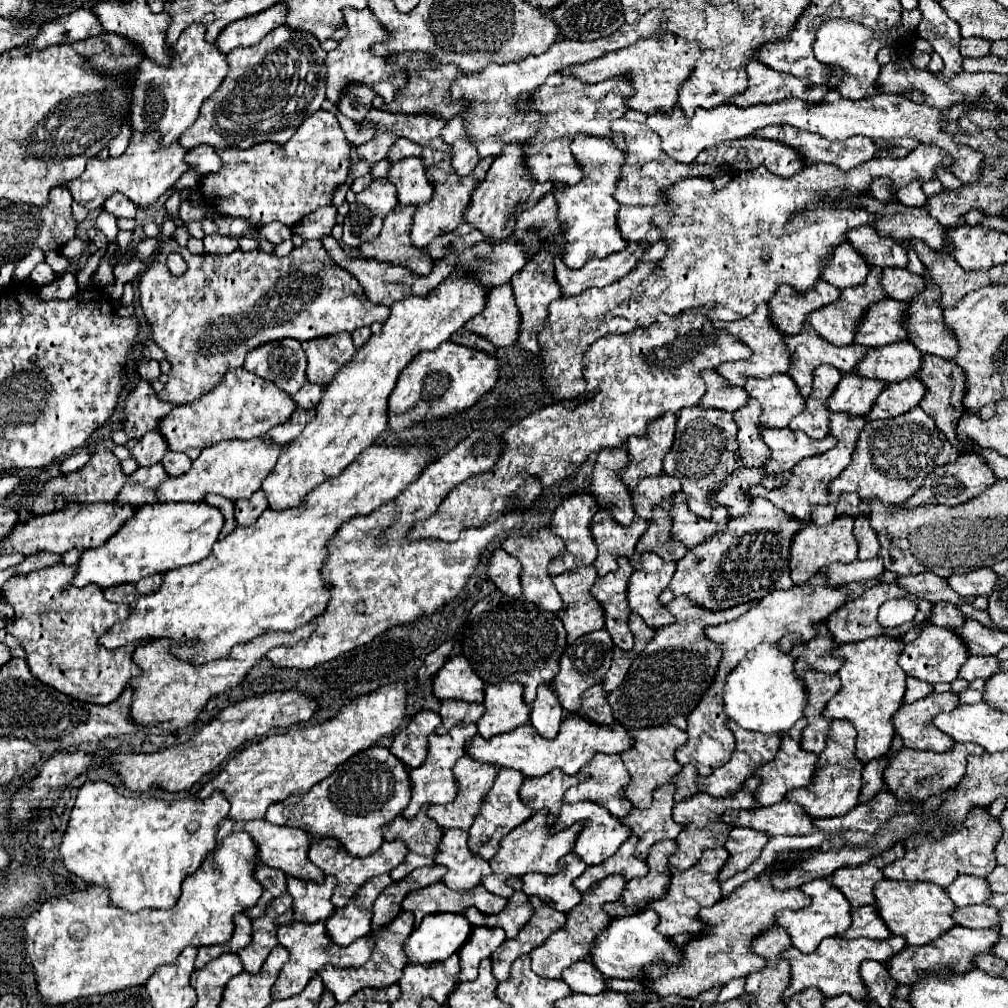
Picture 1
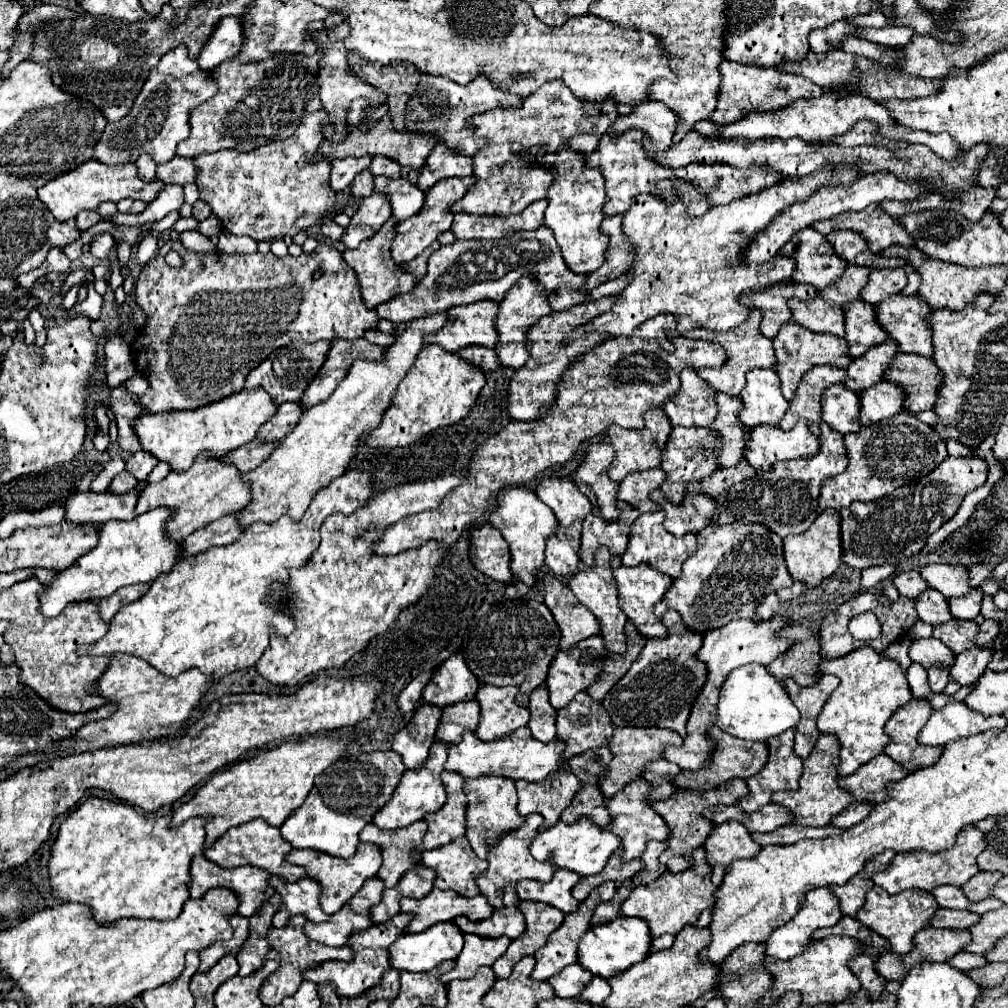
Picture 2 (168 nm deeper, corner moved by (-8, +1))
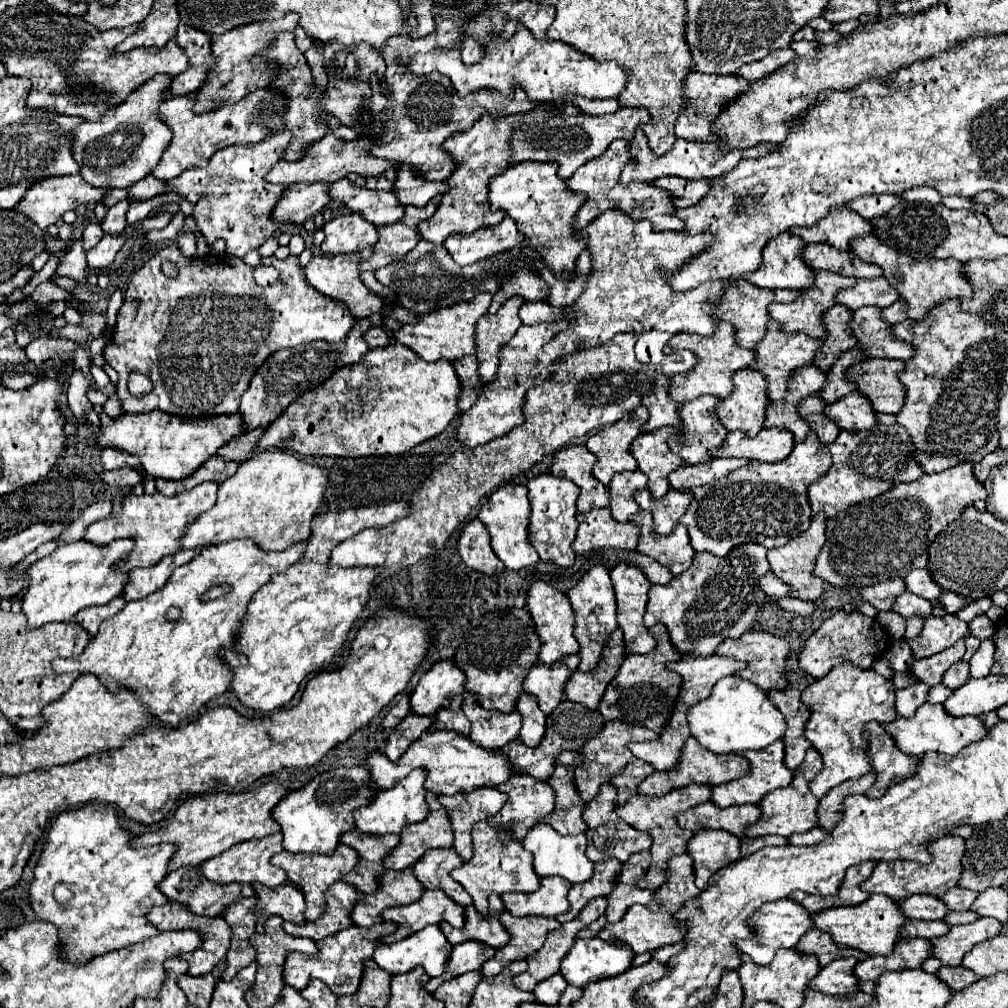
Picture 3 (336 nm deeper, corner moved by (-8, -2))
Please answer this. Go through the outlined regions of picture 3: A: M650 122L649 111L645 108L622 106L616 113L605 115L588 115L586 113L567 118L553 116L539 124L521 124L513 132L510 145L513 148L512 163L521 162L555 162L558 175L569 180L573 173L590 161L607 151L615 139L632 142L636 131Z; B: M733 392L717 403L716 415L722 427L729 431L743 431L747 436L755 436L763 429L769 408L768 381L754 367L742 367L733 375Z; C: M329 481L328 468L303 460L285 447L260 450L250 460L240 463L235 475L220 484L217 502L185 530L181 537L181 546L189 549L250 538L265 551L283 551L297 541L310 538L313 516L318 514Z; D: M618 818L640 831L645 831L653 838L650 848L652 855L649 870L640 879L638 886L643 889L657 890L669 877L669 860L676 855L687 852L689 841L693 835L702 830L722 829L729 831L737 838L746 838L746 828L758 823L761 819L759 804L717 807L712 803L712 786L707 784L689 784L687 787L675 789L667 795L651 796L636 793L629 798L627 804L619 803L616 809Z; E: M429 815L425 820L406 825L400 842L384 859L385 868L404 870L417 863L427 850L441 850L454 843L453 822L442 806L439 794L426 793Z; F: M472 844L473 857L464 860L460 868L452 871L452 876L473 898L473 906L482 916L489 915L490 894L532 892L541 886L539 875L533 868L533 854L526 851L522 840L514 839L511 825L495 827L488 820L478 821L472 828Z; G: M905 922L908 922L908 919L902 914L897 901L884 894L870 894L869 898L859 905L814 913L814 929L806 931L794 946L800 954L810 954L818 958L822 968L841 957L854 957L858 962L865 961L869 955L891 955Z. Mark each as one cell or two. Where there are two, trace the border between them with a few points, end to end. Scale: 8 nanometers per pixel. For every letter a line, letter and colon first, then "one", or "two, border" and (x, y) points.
A: one
B: one
C: one
D: two, border (711, 800), (690, 806), (676, 817), (681, 826), (689, 828), (694, 833)
E: one
F: one
G: two, border (814, 928), (824, 930), (840, 946), (851, 946), (869, 954)

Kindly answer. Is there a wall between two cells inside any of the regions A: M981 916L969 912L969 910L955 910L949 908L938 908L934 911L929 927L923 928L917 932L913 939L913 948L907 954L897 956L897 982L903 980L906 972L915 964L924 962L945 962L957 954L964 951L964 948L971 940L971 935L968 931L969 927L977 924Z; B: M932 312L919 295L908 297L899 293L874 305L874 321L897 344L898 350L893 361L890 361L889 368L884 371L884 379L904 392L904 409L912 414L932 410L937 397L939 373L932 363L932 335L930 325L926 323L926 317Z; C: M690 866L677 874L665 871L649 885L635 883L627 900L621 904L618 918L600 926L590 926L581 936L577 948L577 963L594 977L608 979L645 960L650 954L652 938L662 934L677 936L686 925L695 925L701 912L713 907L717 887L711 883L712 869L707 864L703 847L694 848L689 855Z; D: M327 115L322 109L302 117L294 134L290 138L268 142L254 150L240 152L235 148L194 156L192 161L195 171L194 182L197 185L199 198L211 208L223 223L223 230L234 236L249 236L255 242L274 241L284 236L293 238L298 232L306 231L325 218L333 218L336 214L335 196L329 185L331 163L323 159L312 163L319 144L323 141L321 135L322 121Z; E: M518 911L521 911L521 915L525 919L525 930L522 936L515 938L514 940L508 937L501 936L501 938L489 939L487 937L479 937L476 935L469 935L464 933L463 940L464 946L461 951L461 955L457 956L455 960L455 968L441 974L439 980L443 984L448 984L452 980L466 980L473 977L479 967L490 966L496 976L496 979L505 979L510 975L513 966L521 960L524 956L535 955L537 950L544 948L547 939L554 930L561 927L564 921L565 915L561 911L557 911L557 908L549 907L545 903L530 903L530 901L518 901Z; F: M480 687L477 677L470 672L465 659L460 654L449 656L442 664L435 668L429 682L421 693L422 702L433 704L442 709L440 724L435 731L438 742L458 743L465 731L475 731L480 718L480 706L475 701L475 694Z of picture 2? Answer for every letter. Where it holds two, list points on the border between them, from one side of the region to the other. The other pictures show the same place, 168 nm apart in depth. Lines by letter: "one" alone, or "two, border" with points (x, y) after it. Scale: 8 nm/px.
A: two, border (929, 927), (948, 929), (967, 929)
B: two, border (898, 353), (917, 353), (930, 358)
C: two, border (621, 915), (641, 918), (648, 925), (649, 934), (652, 937)
D: one
E: two, border (511, 940), (504, 954), (490, 966)
F: two, border (474, 699), (459, 701), (441, 708)

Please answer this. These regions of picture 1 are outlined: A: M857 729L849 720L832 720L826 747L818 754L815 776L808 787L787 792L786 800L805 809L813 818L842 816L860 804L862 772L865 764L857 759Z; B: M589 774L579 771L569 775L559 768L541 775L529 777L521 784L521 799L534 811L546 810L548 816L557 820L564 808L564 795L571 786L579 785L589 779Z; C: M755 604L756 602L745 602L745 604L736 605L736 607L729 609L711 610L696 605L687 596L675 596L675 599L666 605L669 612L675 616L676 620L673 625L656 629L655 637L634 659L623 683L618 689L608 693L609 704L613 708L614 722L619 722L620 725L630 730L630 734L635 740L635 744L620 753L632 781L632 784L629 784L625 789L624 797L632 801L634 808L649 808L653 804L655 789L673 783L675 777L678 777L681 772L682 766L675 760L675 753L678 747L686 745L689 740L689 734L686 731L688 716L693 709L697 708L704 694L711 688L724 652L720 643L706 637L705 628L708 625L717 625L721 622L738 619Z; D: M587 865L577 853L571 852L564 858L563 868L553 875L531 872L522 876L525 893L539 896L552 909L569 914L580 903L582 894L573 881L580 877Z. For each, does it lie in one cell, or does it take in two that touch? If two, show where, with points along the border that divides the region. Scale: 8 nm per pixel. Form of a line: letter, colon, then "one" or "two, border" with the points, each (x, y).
A: one
B: one
C: two, border (630, 730), (632, 728), (665, 724), (674, 724), (685, 730)
D: one

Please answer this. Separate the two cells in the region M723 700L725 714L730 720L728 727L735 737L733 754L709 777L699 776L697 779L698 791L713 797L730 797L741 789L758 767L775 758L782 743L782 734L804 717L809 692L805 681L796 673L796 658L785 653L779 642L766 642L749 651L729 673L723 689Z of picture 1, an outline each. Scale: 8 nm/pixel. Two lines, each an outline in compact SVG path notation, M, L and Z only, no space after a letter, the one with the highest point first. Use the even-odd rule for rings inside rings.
M766 642L753 648L729 673L723 689L725 714L743 729L760 733L784 734L808 708L809 692L796 673L796 658L785 653L779 642Z
M732 720L728 721L728 727L735 737L735 746L729 761L726 761L718 769L713 770L709 777L699 776L697 779L698 791L708 793L709 796L713 797L730 797L732 793L741 789L745 780L753 776L758 767L761 767L764 763L769 763L775 758L775 754L779 751L782 743L782 734L780 733L750 731L749 729L743 729L743 727L740 727L738 723Z

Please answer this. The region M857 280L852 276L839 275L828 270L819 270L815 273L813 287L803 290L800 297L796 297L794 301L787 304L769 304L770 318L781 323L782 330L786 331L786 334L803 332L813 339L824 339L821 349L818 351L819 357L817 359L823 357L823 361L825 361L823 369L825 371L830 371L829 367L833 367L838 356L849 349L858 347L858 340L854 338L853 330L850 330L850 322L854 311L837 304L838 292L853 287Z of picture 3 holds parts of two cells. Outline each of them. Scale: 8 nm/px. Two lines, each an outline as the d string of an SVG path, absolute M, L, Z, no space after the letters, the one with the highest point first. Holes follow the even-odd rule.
M828 270L816 271L813 287L803 290L800 297L796 297L790 303L770 303L768 308L769 316L781 323L782 330L786 331L786 334L803 332L813 339L825 340L826 327L823 322L825 312L837 304L838 292L853 287L857 280L855 277L839 275Z
M841 304L830 307L824 314L823 322L826 327L826 339L819 352L819 357L825 361L825 371L830 371L829 367L837 362L838 356L849 349L858 347L858 340L854 338L853 330L850 330L850 322L854 311L847 309Z

